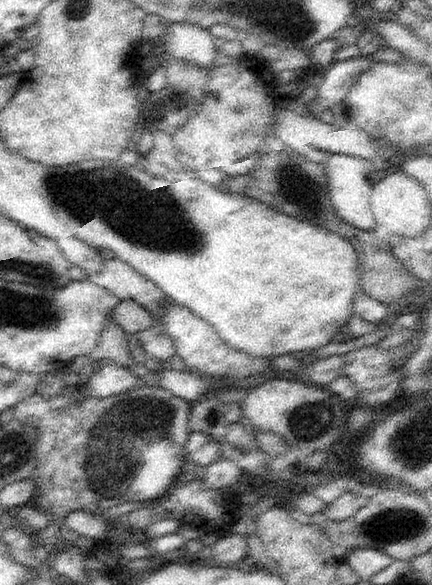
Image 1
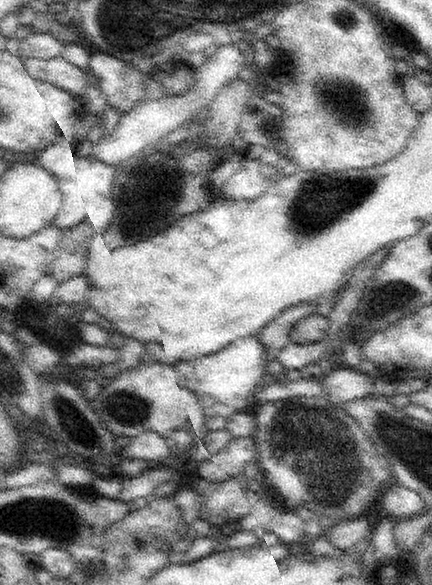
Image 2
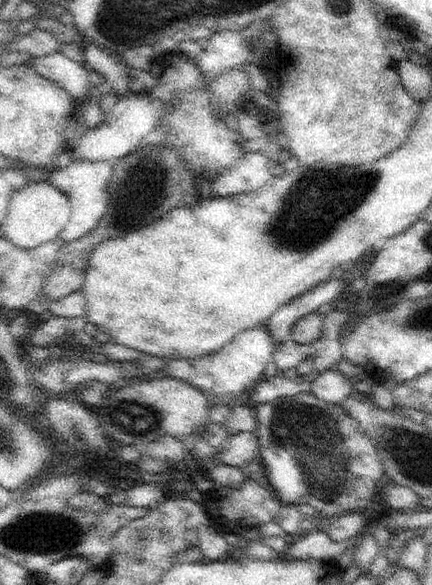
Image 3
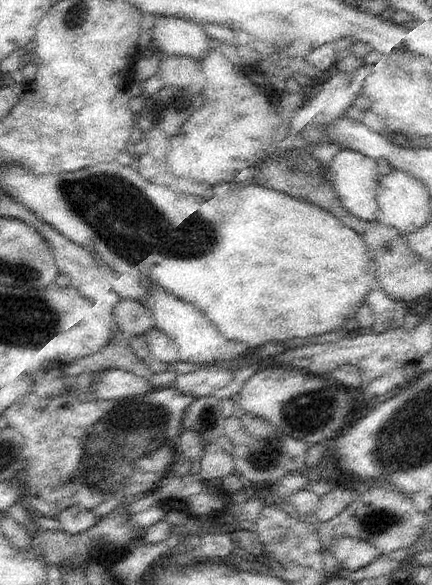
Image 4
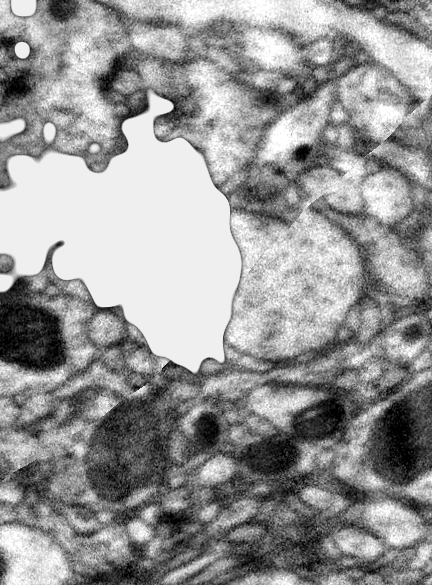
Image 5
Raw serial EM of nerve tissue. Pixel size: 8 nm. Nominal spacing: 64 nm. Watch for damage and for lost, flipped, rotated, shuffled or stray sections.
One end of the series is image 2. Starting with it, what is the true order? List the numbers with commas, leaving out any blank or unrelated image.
2, 3, 1, 4, 5

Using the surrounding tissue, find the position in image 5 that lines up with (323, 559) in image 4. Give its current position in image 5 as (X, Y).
(332, 551)

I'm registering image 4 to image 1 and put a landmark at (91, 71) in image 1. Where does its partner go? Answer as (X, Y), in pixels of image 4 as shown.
(93, 78)

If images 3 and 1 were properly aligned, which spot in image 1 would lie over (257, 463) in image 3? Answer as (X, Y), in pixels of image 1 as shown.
(190, 460)

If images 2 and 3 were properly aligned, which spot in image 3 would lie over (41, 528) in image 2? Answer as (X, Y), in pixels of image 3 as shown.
(45, 543)

